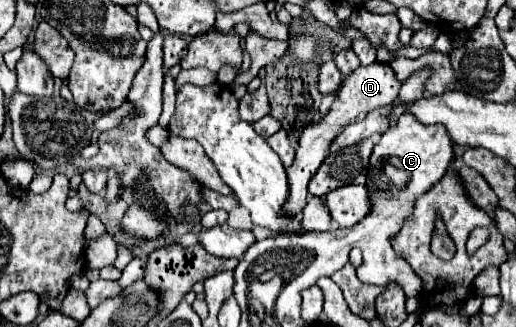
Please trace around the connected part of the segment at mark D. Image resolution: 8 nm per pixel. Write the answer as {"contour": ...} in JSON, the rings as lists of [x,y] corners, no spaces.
{"contour":[[[373,62],[369,66],[359,66],[353,74],[345,76],[341,90],[337,92],[337,100],[333,102],[331,110],[327,112],[325,118],[311,122],[309,126],[303,128],[301,136],[299,136],[299,146],[297,146],[297,154],[293,164],[287,168],[287,176],[289,176],[289,200],[285,204],[285,212],[287,214],[299,214],[305,208],[305,198],[307,198],[307,184],[309,180],[315,176],[315,170],[319,170],[319,166],[323,164],[323,160],[327,158],[327,150],[329,144],[343,132],[343,128],[347,124],[355,124],[361,122],[369,112],[383,108],[387,104],[391,104],[393,100],[397,100],[399,90],[401,90],[399,78],[395,76],[395,72],[391,70],[391,66],[383,64],[383,62]]]}

